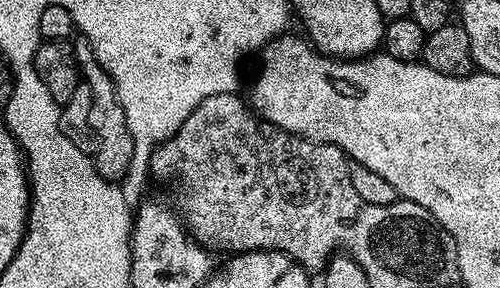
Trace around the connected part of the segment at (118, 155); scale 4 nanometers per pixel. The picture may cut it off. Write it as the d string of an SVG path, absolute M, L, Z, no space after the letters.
M85 39L75 40L72 48L81 80L88 87L88 91L92 91L90 122L92 123L92 131L98 140L98 149L92 155L94 165L104 180L115 183L121 182L123 175L132 163L132 155L134 154L132 131L128 131L128 119L124 115L124 107L120 105L120 99L112 79L104 71L104 67L100 67L89 42Z

